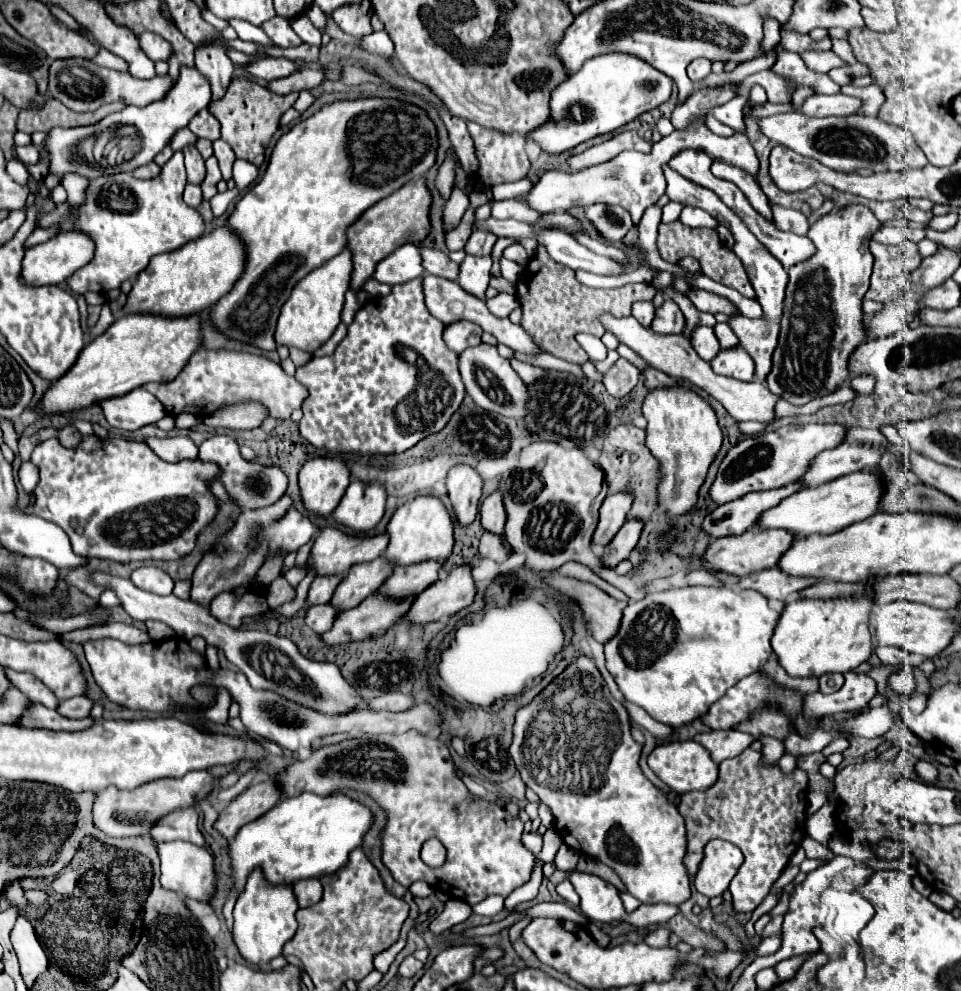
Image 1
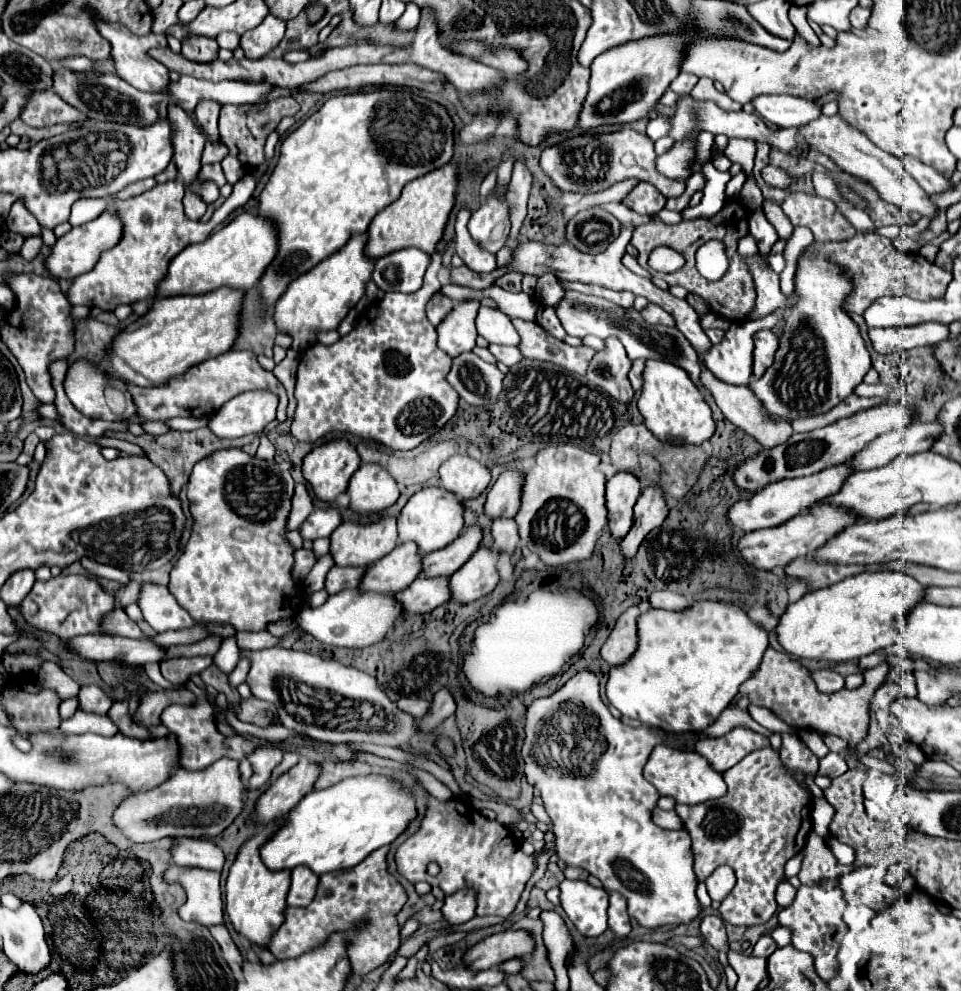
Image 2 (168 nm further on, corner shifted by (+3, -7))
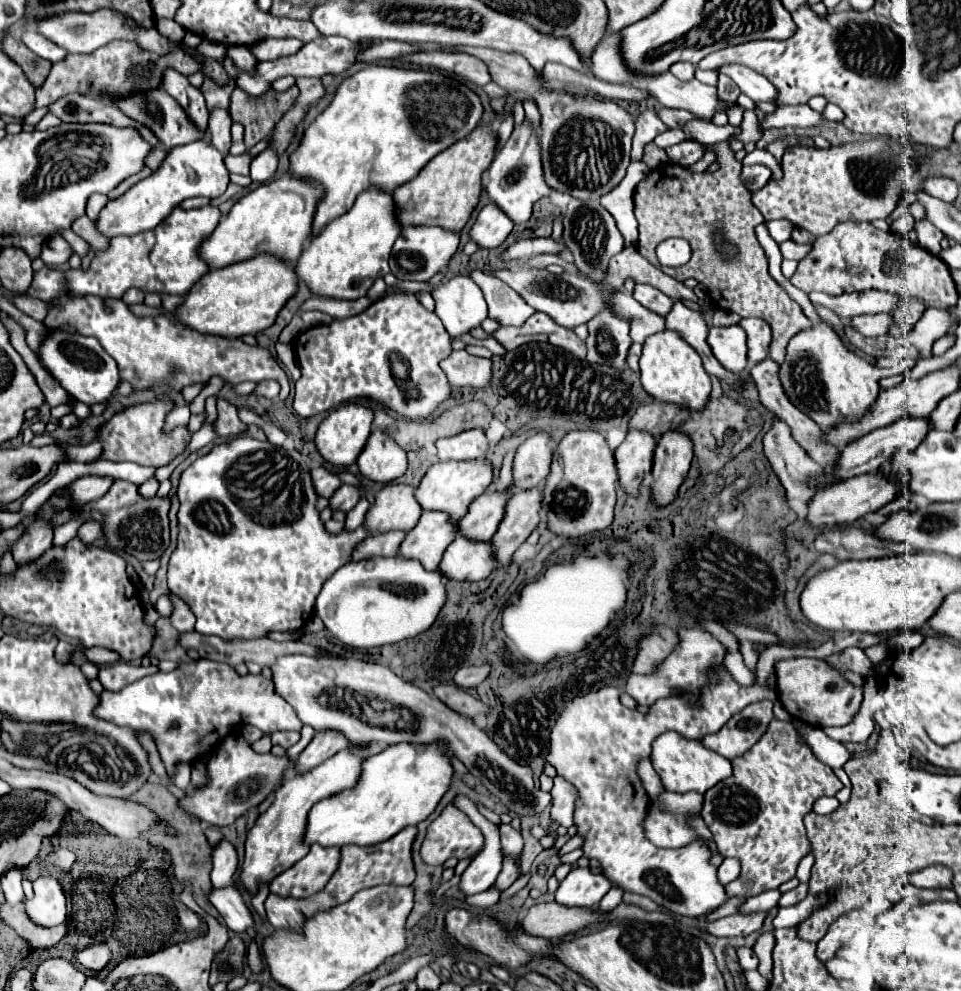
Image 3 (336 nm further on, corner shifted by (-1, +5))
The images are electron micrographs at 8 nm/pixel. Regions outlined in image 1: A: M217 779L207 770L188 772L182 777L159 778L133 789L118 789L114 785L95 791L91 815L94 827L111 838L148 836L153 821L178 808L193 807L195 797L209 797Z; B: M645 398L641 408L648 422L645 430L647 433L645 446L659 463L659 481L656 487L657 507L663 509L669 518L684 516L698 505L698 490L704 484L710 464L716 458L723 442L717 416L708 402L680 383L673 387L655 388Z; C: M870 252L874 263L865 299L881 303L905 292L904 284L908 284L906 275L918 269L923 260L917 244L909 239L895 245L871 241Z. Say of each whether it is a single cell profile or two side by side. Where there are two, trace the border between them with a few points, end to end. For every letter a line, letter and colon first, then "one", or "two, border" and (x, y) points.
A: one
B: one
C: one

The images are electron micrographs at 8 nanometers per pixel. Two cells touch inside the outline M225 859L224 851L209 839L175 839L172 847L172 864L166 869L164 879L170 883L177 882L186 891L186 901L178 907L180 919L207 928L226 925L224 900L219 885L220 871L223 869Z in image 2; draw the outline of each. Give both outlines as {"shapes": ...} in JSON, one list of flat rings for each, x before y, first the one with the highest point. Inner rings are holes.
{"shapes":[[[176,838,172,847,172,864,180,867,206,869,220,872,225,864,225,854,222,849,206,838]],[[170,864,164,879,170,883,177,882,186,891,186,901,178,907,180,919,207,928,226,925,220,872]]]}

